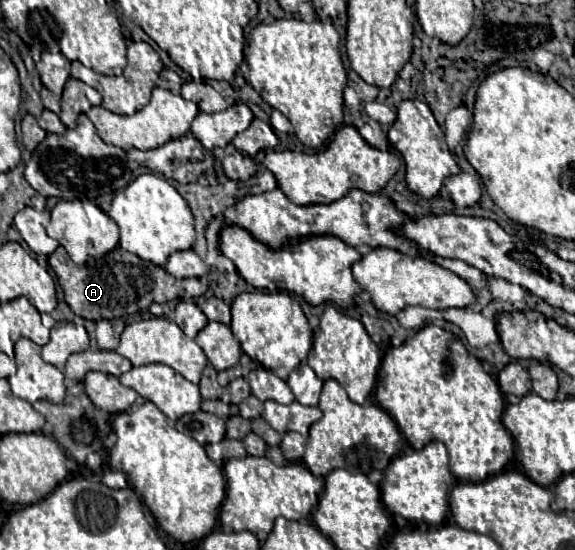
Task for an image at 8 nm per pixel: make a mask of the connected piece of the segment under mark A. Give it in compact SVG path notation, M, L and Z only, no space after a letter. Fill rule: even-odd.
M57 247L49 255L48 263L59 279L65 303L75 315L89 321L115 319L127 313L137 313L139 309L147 309L151 303L185 299L185 293L187 297L199 297L205 291L205 285L199 279L175 279L167 271L163 271L163 267L143 261L137 255L127 253L119 247L109 251L103 259L93 261L91 265L75 265L69 259L67 251L63 247Z

